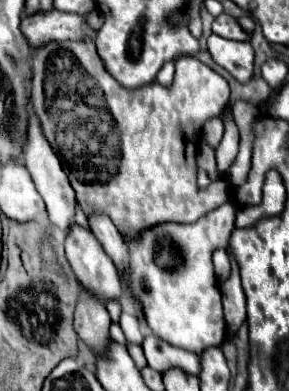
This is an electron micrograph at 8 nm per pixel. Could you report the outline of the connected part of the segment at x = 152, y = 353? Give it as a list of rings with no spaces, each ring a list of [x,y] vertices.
[[[147,334],[145,342],[141,346],[143,346],[149,366],[155,368],[157,372],[165,372],[167,368],[173,368],[173,366],[183,368],[189,374],[197,374],[201,370],[197,354],[191,354],[177,346],[171,346],[165,340],[157,338],[155,334]]]

